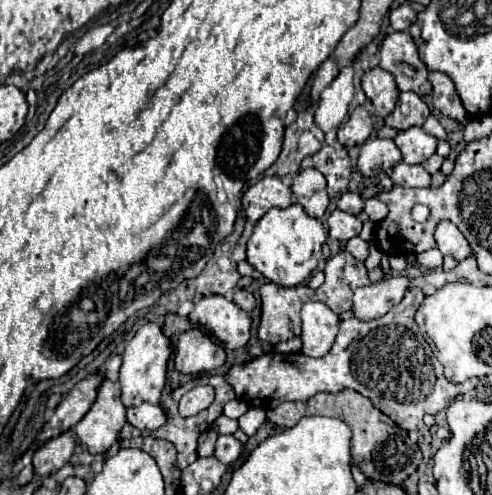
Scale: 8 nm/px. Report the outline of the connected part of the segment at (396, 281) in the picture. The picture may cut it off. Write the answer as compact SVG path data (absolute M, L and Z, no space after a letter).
M405 275L385 277L379 283L359 287L353 295L353 315L361 321L383 317L393 305L397 305L403 299L407 289L409 279Z

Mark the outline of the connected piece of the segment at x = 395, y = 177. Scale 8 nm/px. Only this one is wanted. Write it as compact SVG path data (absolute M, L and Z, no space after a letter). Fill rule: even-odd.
M401 161L393 167L391 181L401 187L429 187L431 175L421 165L409 165Z

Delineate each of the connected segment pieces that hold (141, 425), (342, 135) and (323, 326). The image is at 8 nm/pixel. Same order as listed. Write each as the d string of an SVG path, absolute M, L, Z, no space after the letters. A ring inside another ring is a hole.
M141 403L127 409L127 421L137 429L155 431L157 427L161 427L161 423L165 423L165 419L167 419L167 411L161 409L161 405Z
M357 107L349 119L339 127L337 131L337 139L341 141L341 145L345 145L347 149L355 147L355 145L363 145L367 141L367 137L373 131L373 121L369 117L367 107Z
M305 303L301 309L301 353L323 357L331 351L339 331L339 317L325 303Z

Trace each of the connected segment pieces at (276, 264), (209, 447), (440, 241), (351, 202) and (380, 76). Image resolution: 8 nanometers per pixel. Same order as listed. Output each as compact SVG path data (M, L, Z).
M293 203L287 209L273 207L255 223L253 235L247 243L247 261L269 281L283 287L295 287L315 271L325 239L327 233L323 223L307 215L303 205Z
M213 429L205 431L205 435L201 435L201 439L199 439L199 449L197 449L197 453L199 453L201 457L209 457L209 455L213 453L215 441L217 441L217 431L213 431Z
M441 221L437 225L435 239L437 239L437 247L443 255L451 255L457 261L471 255L471 247L469 247L467 239L463 237L463 233L451 221Z
M343 193L341 199L337 201L337 209L347 211L351 215L357 215L363 211L363 199L357 193Z
M375 67L363 75L361 83L363 83L363 91L365 91L367 99L375 107L375 115L385 119L393 111L393 107L397 105L397 99L399 99L399 89L395 85L393 75Z

